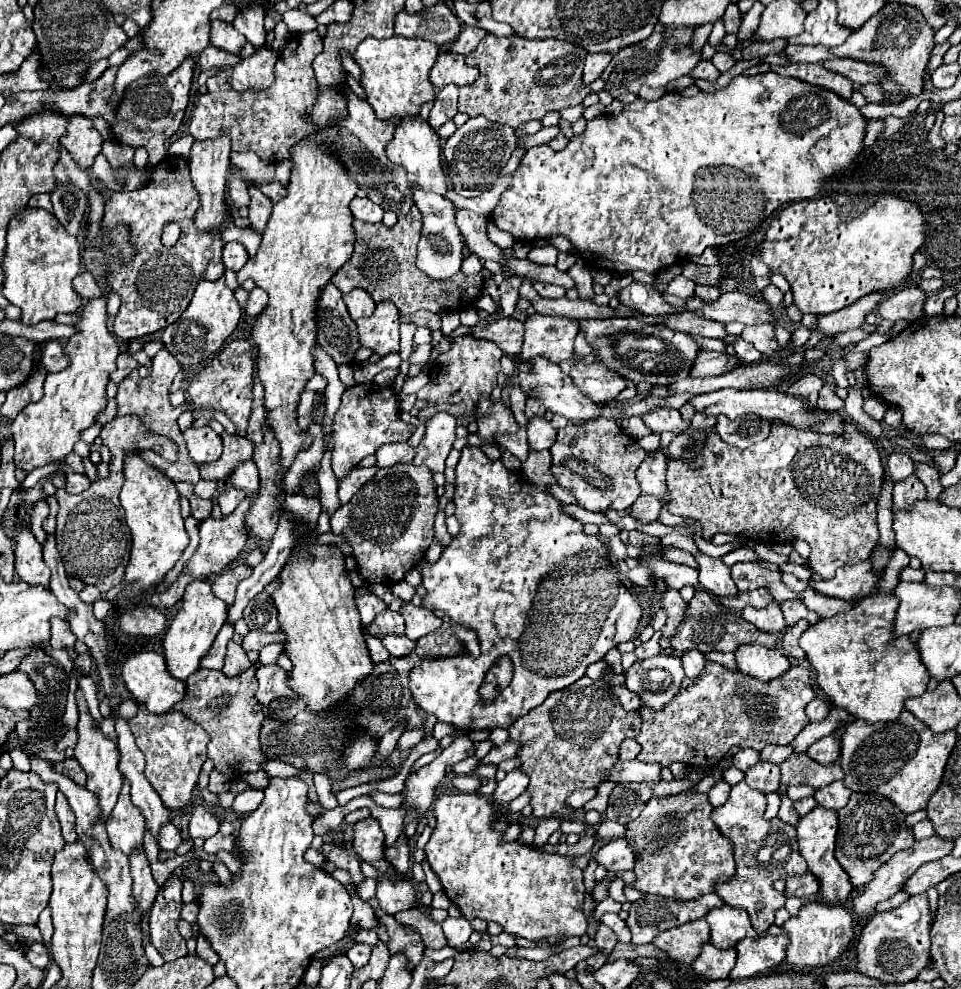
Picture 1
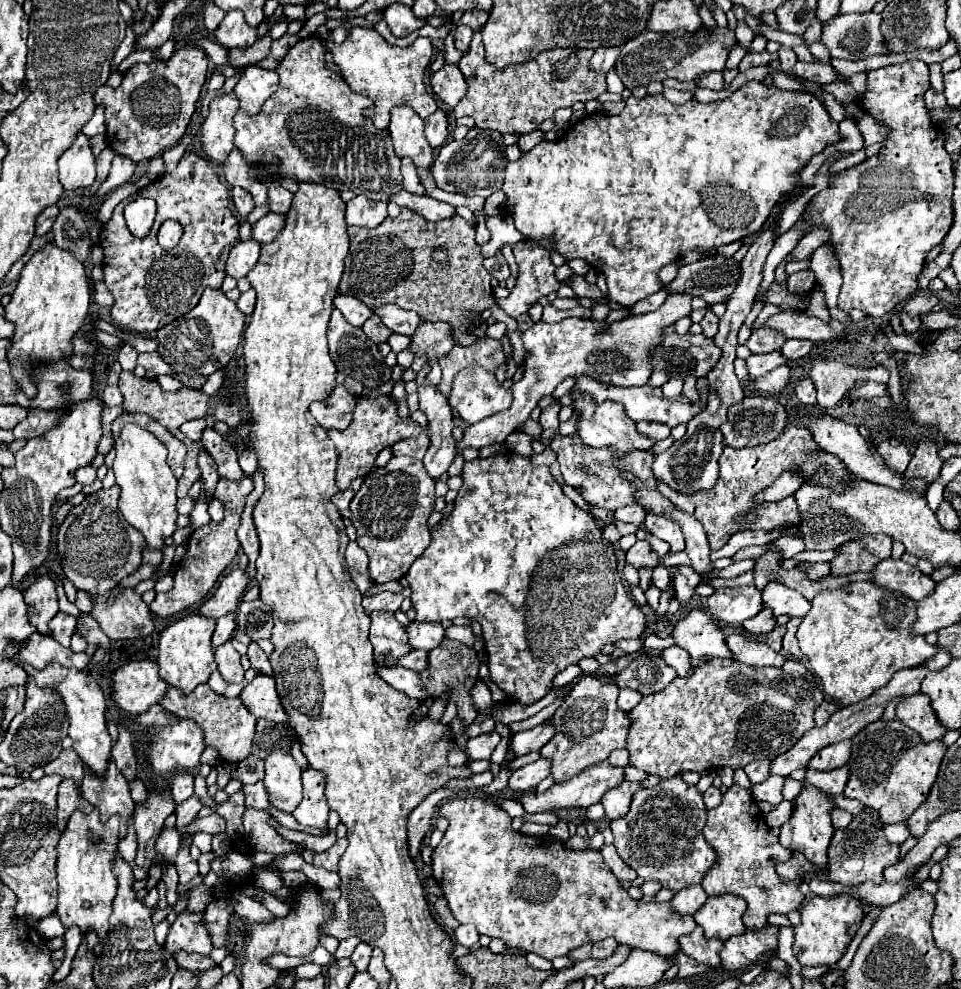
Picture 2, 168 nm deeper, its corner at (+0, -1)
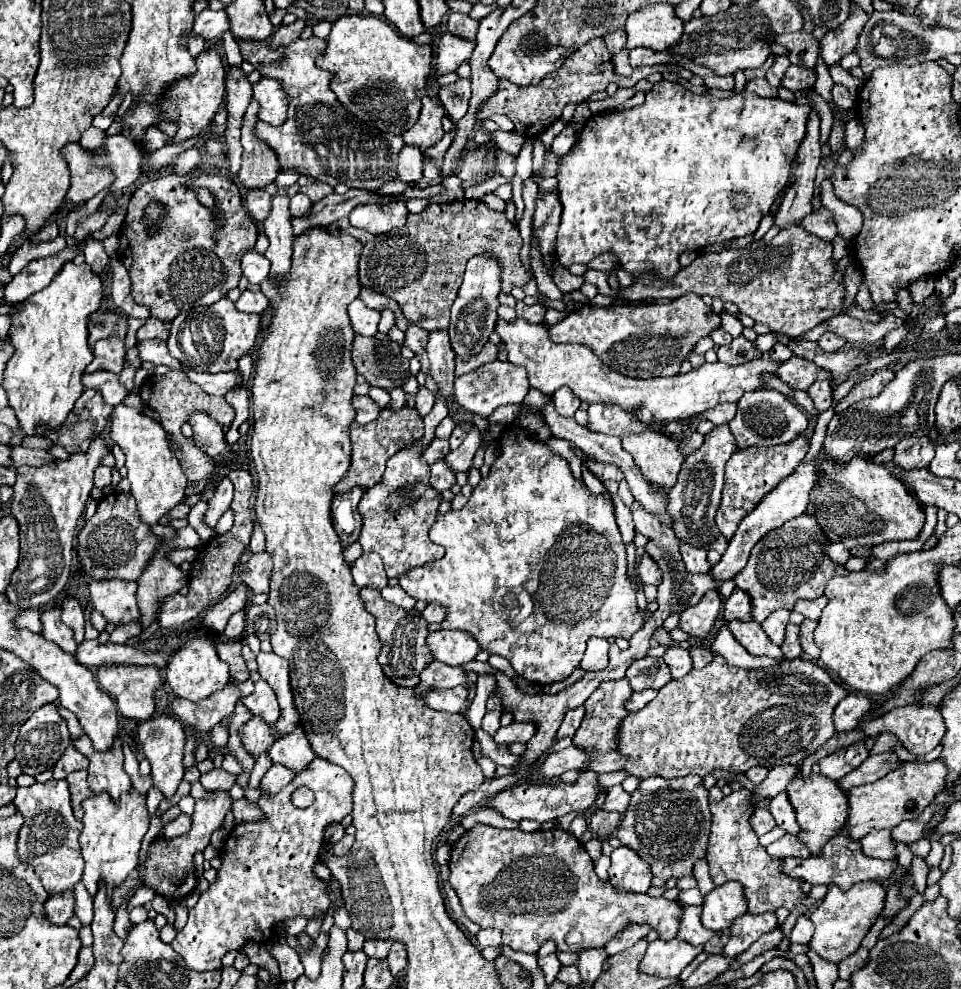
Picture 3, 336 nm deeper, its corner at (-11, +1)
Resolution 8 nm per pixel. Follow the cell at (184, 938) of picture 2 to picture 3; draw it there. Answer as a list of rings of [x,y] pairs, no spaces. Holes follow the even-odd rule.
[[[314,758],[300,774],[298,774],[286,788],[278,794],[268,794],[262,790],[258,806],[262,810],[260,822],[242,822],[230,832],[222,848],[222,866],[218,870],[218,878],[206,892],[200,894],[200,900],[194,908],[190,908],[188,924],[178,936],[172,940],[172,948],[184,958],[190,970],[218,970],[222,964],[222,956],[230,950],[240,950],[246,942],[268,942],[274,934],[278,924],[284,920],[302,916],[302,918],[316,918],[322,916],[330,908],[328,884],[314,874],[314,864],[320,860],[320,852],[326,846],[324,830],[326,826],[340,822],[344,816],[352,812],[352,788],[354,780],[346,774],[340,766],[324,760]],[[297,785],[308,786],[314,792],[314,802],[310,808],[300,810],[290,804],[290,796],[297,789]]]

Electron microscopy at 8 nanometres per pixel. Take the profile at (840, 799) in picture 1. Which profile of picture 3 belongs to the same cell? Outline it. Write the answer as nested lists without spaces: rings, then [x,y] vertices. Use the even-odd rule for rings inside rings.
[[[874,830],[868,836],[864,836],[860,840],[860,844],[862,844],[866,856],[882,858],[882,860],[896,858],[896,844],[890,836],[890,830]]]

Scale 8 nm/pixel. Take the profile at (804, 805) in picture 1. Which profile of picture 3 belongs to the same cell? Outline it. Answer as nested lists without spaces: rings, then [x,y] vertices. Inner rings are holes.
[[[756,808],[750,816],[750,826],[758,836],[762,836],[762,834],[770,832],[776,824],[774,824],[774,818],[770,816],[768,808]]]

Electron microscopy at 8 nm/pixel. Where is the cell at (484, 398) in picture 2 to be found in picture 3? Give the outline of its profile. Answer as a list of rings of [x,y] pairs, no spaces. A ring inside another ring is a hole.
[[[496,360],[492,364],[484,364],[482,368],[470,372],[470,374],[458,376],[454,382],[454,396],[456,396],[456,402],[462,408],[466,408],[468,412],[488,418],[498,406],[520,404],[524,400],[524,396],[528,394],[528,388],[530,388],[528,376],[522,366],[514,366],[510,362]]]

